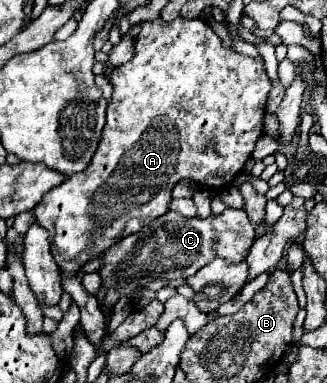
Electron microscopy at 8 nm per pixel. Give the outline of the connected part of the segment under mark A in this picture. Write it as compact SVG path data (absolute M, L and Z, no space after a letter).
M158 17L154 21L144 21L142 23L142 31L134 41L134 57L128 63L124 63L124 65L120 65L112 71L112 85L114 85L114 93L112 93L112 99L110 99L110 105L108 105L108 111L106 111L106 127L102 131L98 151L94 153L94 159L90 161L90 167L86 167L86 171L82 171L78 175L72 175L70 179L66 179L62 185L54 187L52 191L48 191L44 195L44 199L34 209L36 223L42 225L48 231L50 253L52 253L54 261L58 263L60 271L66 271L66 275L78 275L78 271L88 261L98 259L104 251L110 249L110 245L118 243L120 239L124 239L132 233L138 233L150 221L164 215L168 211L170 191L180 179L192 179L192 181L196 181L202 187L208 187L212 191L222 191L222 189L230 187L234 183L236 175L242 171L248 157L252 155L258 137L262 135L262 119L264 119L264 113L266 113L266 99L268 99L268 91L272 87L272 81L266 75L266 67L264 67L262 59L254 59L254 57L240 55L240 53L234 53L234 51L226 49L222 45L222 39L212 31L212 27L204 19L200 19L200 17L198 19L178 17L178 19L166 23Z

